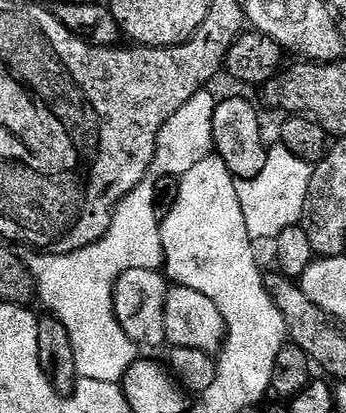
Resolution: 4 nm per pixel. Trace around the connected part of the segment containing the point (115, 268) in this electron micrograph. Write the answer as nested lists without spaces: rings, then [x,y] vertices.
[[[210,91],[196,94],[164,127],[158,136],[158,146],[149,179],[142,181],[126,196],[114,210],[114,218],[108,231],[99,241],[75,253],[47,253],[26,247],[20,256],[28,271],[34,276],[36,297],[47,305],[49,312],[58,318],[72,339],[76,351],[76,371],[83,382],[95,381],[99,386],[113,381],[121,382],[127,371],[139,360],[140,349],[125,334],[117,321],[114,310],[114,289],[117,281],[129,269],[148,268],[161,270],[162,227],[160,212],[154,200],[158,193],[153,181],[167,173],[173,179],[180,179],[196,163],[211,156],[214,147],[212,115],[216,97]]]

